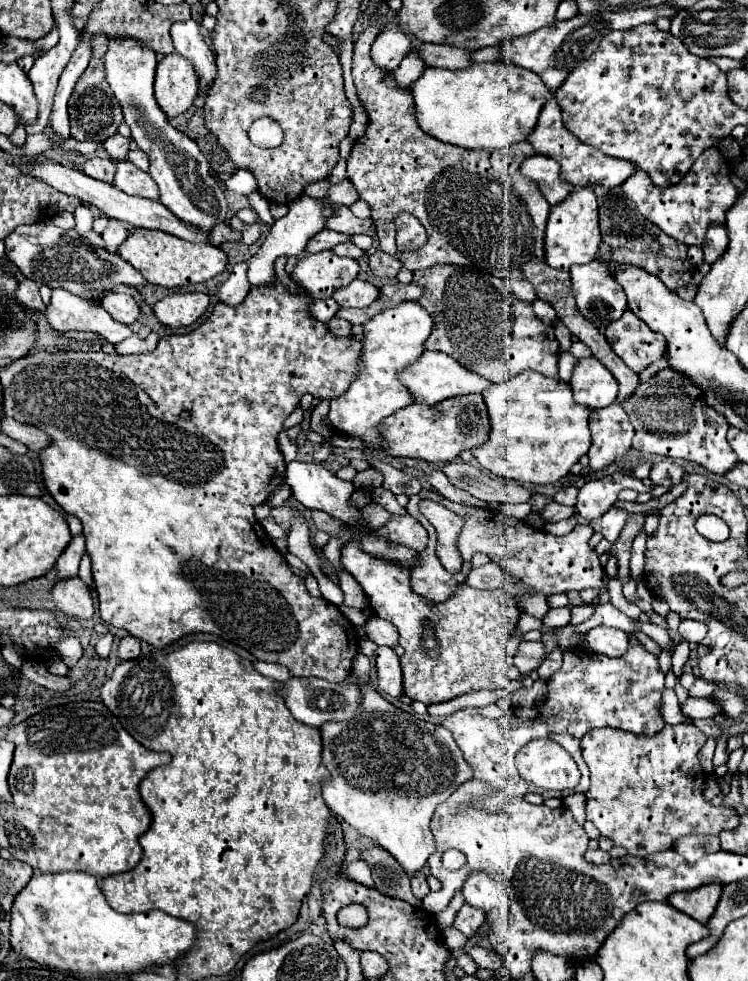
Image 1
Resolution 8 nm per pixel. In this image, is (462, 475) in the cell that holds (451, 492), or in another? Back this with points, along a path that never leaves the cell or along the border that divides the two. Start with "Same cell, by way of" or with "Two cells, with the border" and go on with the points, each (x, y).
Two cells, with the border (441, 470), (456, 488), (465, 490), (474, 498), (479, 498), (489, 503)

